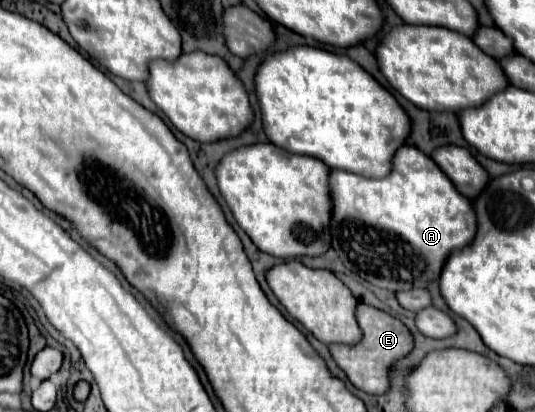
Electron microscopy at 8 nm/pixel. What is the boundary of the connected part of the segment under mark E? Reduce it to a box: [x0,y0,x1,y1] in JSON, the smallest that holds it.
[330,303,414,395]

